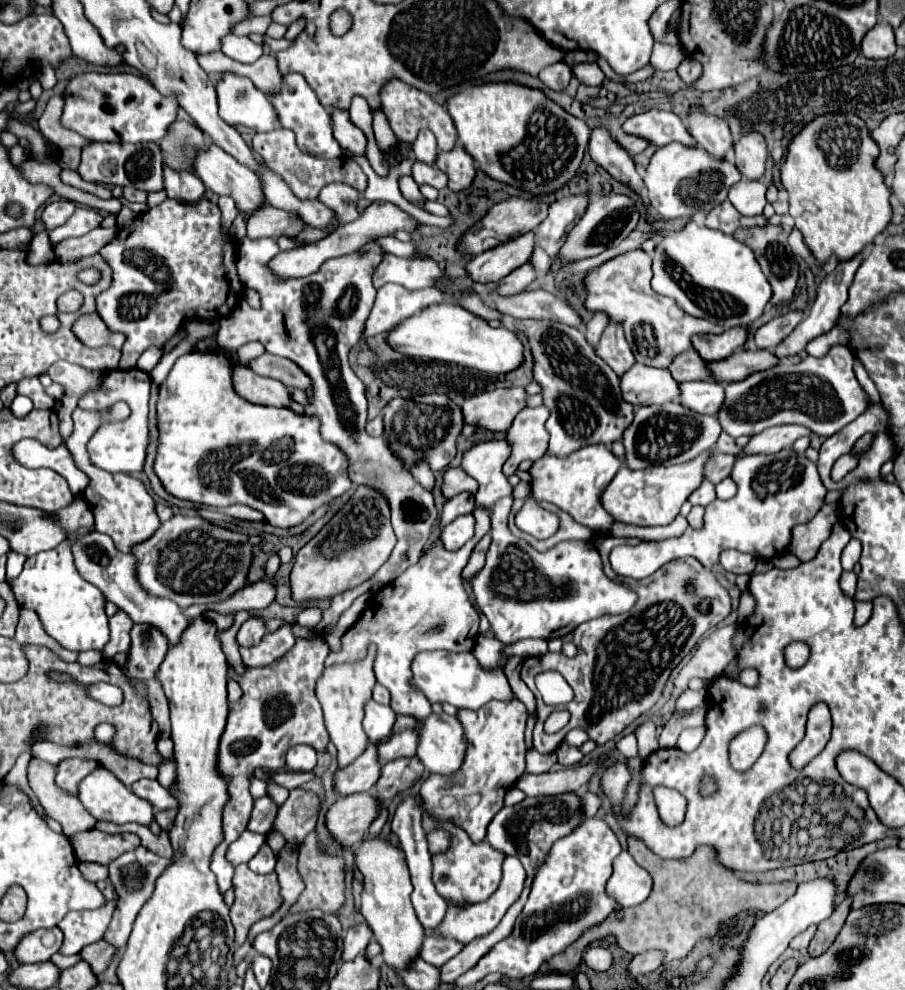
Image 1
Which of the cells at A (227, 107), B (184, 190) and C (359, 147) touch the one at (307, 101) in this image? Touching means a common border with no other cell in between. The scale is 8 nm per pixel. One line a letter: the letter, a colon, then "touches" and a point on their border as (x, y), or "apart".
A: touches (274, 109)
B: apart
C: touches (332, 130)

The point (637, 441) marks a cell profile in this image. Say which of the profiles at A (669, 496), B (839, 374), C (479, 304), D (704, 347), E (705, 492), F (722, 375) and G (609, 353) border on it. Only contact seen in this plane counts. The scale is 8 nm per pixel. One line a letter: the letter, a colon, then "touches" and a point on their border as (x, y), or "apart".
A: touches (667, 465)
B: touches (718, 422)
C: touches (629, 424)
D: apart
E: apart
F: apart
G: apart

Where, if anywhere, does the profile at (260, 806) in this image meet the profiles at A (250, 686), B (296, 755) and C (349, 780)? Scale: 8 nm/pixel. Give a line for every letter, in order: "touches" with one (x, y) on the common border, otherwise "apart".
A: touches (250, 814)
B: apart
C: apart

